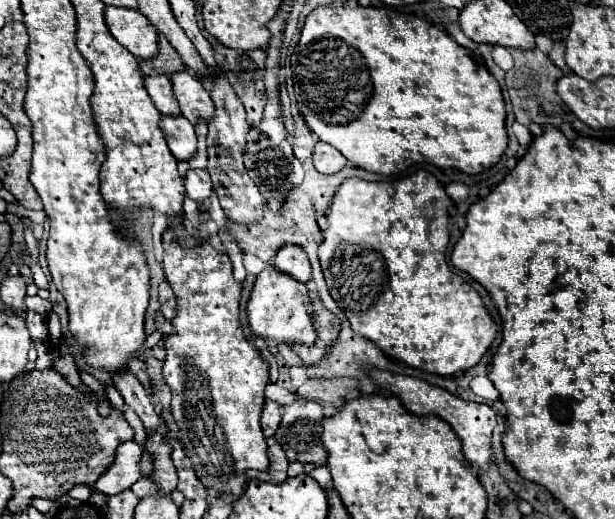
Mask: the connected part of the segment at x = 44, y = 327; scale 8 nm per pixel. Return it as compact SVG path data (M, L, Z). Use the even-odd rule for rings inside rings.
M26 310L26 324L32 340L44 342L44 336L48 336L48 316L38 314L34 310Z

